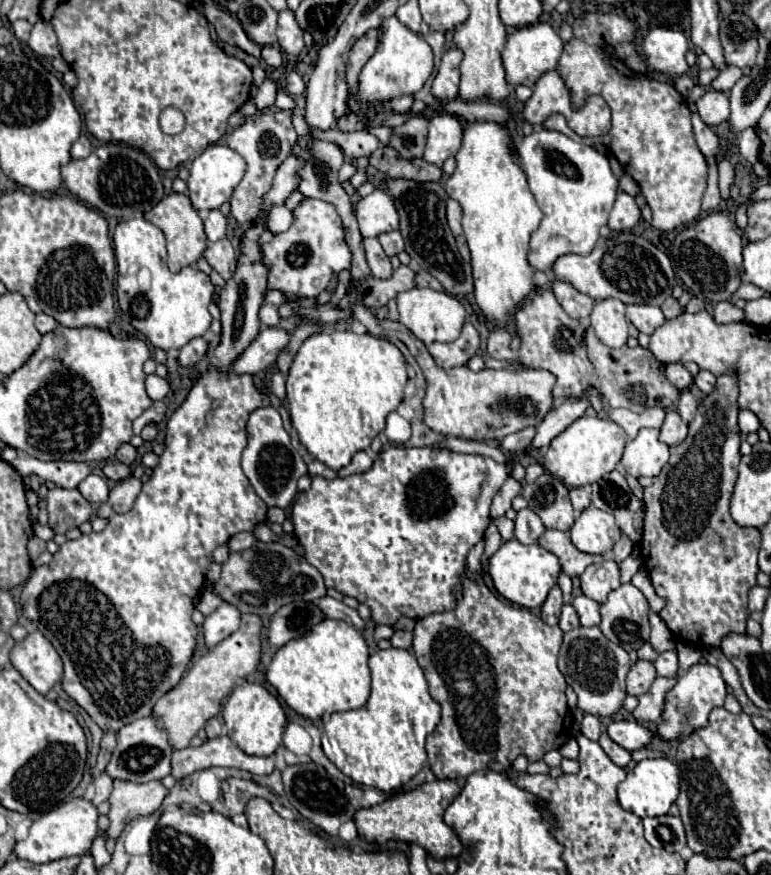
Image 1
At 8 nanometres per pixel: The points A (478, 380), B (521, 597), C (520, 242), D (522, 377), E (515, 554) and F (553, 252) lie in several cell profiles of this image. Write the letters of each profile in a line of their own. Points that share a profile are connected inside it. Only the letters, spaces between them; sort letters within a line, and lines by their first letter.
A D
B E
C
F

